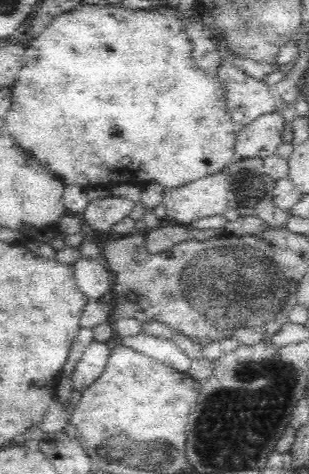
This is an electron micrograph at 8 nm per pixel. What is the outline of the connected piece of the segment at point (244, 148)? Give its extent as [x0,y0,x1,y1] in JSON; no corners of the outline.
[231,112,284,161]

